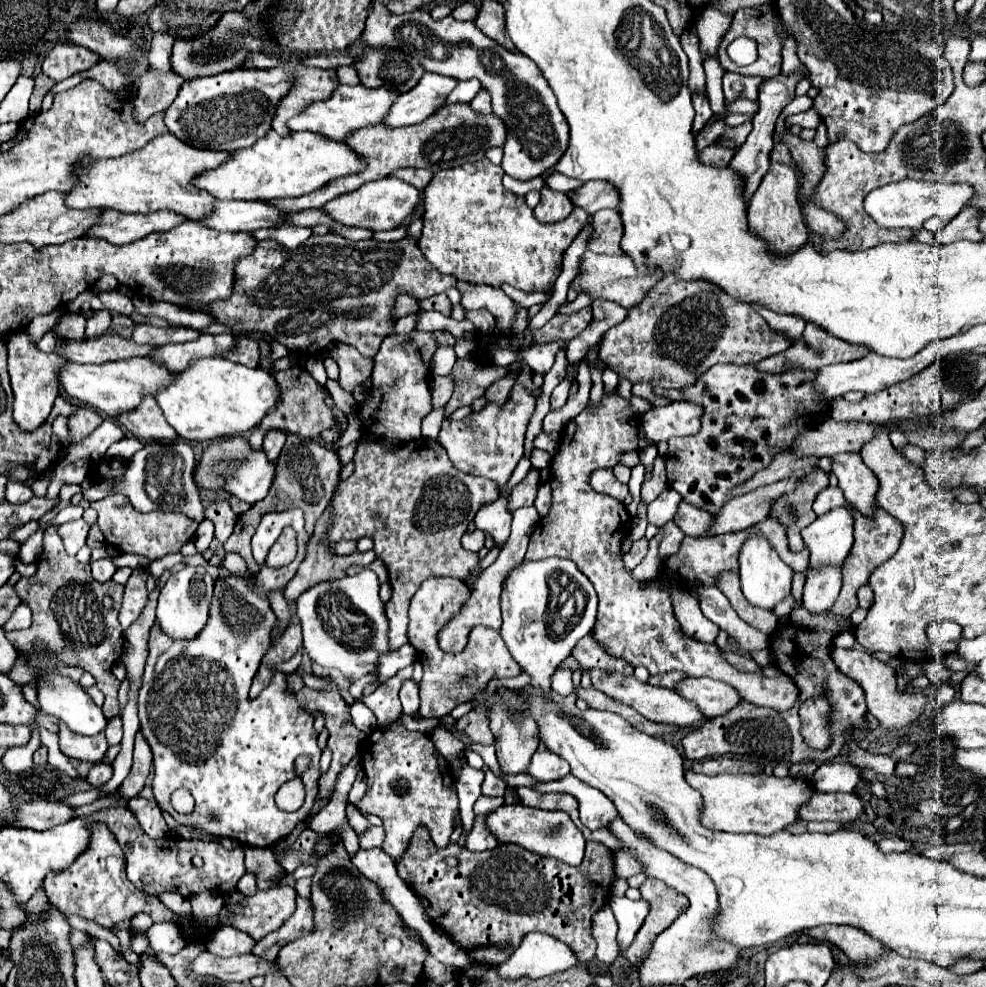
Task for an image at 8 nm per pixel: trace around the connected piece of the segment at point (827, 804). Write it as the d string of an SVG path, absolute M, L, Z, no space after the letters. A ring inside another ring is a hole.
M814 793L808 803L800 807L804 821L840 821L852 823L864 813L860 797L854 793Z

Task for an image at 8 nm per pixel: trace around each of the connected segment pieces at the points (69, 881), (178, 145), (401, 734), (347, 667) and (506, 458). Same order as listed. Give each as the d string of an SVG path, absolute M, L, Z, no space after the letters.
M96 825L90 839L92 841L88 851L82 853L72 863L72 867L68 867L66 871L58 875L48 875L44 879L44 891L48 893L48 901L52 901L64 915L78 915L82 919L98 923L104 929L114 929L118 923L132 919L136 913L146 913L152 917L154 923L174 921L182 925L182 929L186 929L188 935L196 937L198 921L194 917L188 917L188 919L176 917L168 907L164 907L164 903L158 897L136 889L128 881L124 871L126 869L124 851L120 849L114 835L104 825Z
M170 133L160 135L146 147L118 159L84 159L80 167L80 185L68 191L66 205L74 209L106 207L126 213L154 213L170 209L188 219L200 219L212 213L212 203L218 199L202 189L196 189L192 185L192 177L196 177L196 173L204 173L204 169L214 169L220 161L224 161L224 157L228 157L224 151L202 151L178 137L172 137Z
M400 725L376 731L362 747L362 767L368 777L368 791L356 807L382 819L386 831L382 849L394 861L400 861L404 849L408 849L412 833L420 825L428 829L434 843L450 843L454 831L452 819L459 813L458 797L455 790L442 790L444 777L448 775L448 763L426 733L408 731Z
M372 569L354 577L314 585L296 601L296 615L302 623L304 649L312 663L338 669L350 683L374 673L378 675L380 655L390 653L386 605L380 599L380 583Z
M514 385L506 403L488 403L484 407L484 413L472 413L470 421L448 421L444 419L438 443L448 451L450 461L454 463L456 469L478 475L478 477L490 477L498 481L498 487L504 491L508 477L516 469L518 461L524 455L524 433L528 427L530 417L534 415L536 409L536 395L524 387L524 385Z

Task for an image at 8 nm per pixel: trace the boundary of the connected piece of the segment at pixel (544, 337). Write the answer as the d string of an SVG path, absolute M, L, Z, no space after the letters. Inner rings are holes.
M586 307L586 309L582 309L578 313L572 313L572 315L554 315L544 325L544 329L538 329L534 333L534 341L536 343L570 341L578 333L582 333L582 329L588 327L590 321L592 321L592 307Z

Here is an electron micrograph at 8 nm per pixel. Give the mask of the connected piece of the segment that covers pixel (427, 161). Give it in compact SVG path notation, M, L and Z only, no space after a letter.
M452 103L436 111L428 121L398 129L388 129L388 125L372 125L366 129L358 129L352 133L352 137L346 137L344 141L356 149L356 153L364 155L368 159L368 167L352 177L342 177L326 185L324 189L318 189L316 193L310 193L308 197L298 199L280 199L272 201L284 211L304 211L312 207L324 207L326 201L336 199L338 195L344 195L348 191L358 189L360 185L376 179L390 177L396 169L414 167L414 169L428 169L432 173L438 173L440 169L452 169L456 165L466 165L472 161L480 161L486 157L486 151L492 147L504 147L506 137L506 125L496 117L494 113L482 115L476 113L468 103Z

